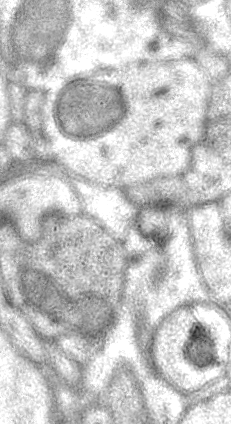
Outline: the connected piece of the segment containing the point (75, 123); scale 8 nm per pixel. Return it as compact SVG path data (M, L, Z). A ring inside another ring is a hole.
M192 58L134 63L80 74L45 92L42 131L50 143L53 161L97 185L124 189L156 178L184 177L193 148L205 136L212 86L206 72Z

